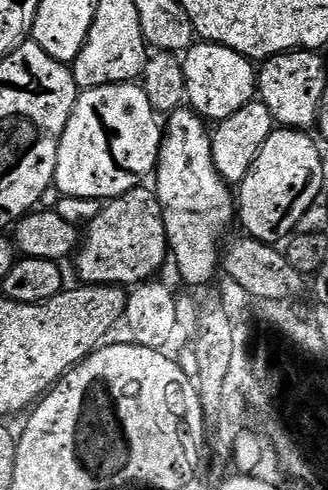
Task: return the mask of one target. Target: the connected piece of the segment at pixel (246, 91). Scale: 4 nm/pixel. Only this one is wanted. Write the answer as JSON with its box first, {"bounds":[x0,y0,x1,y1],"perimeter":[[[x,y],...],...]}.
{"bounds":[183,41,257,121],"perimeter":[[[208,41],[194,42],[183,55],[185,98],[188,106],[205,121],[220,121],[239,113],[243,105],[254,102],[257,76],[254,64],[235,49]]]}

